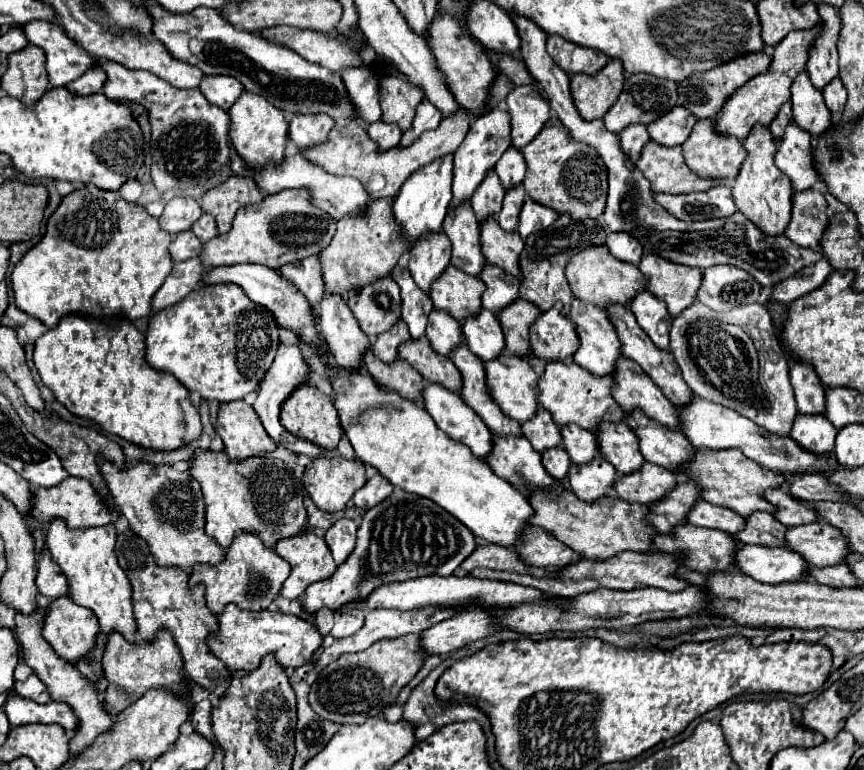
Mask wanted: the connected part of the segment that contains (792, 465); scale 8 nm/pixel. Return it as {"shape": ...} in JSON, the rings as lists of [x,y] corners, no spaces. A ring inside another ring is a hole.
{"shape":[[[692,395],[692,399],[678,409],[680,419],[680,431],[682,435],[696,447],[696,449],[740,449],[748,459],[760,463],[762,467],[768,467],[776,473],[784,475],[796,475],[796,473],[810,473],[810,471],[826,471],[832,473],[834,469],[828,465],[830,455],[814,455],[798,447],[798,443],[792,437],[780,437],[766,433],[762,427],[756,427],[750,419],[744,415],[732,411],[730,407],[724,407],[720,403],[712,403],[708,399],[700,399]]]}

